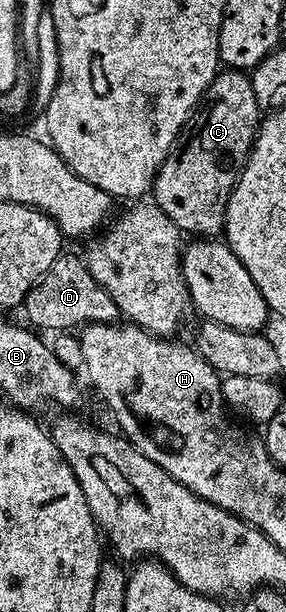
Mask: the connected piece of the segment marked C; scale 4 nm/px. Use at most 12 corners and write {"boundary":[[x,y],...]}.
{"boundary":[[217,72],[150,190],[181,234],[223,234],[262,111]]}

